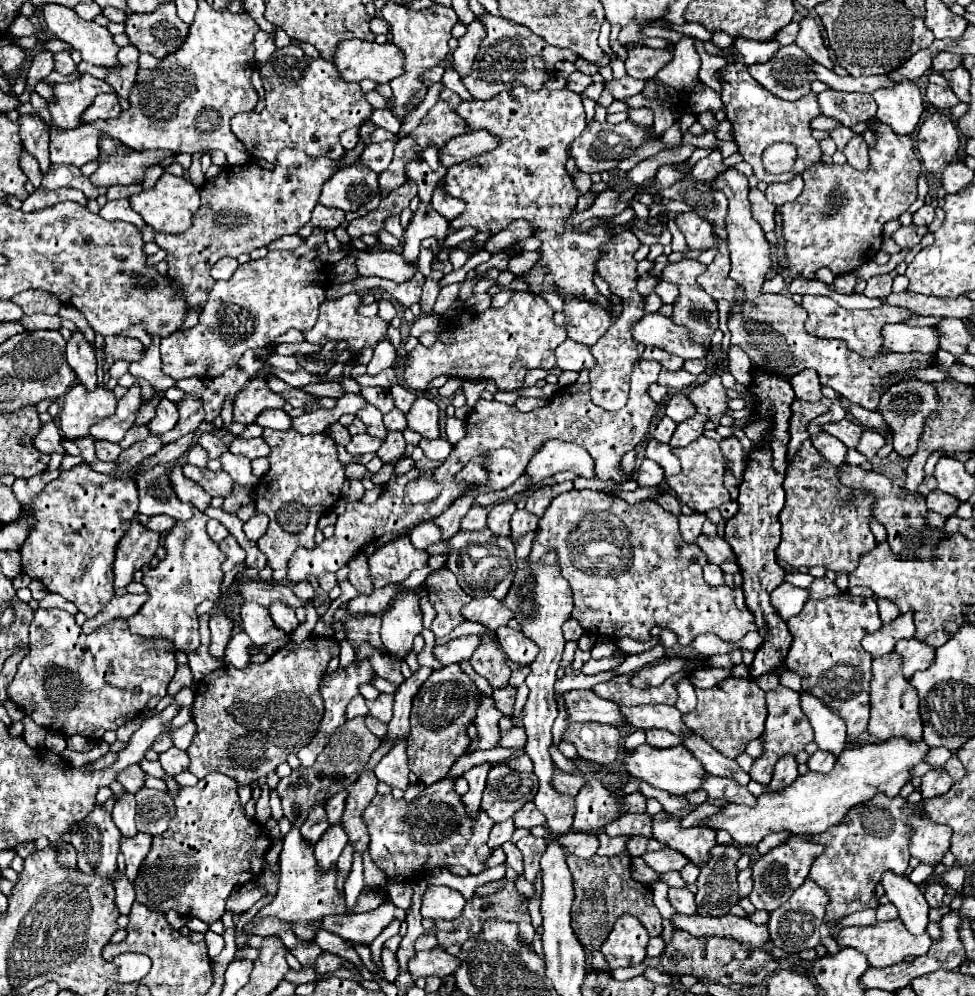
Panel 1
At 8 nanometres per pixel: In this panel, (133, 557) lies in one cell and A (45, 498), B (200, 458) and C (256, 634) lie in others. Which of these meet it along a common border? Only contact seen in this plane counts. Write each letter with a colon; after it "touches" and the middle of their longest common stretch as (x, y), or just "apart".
A: touches (115, 551)
B: apart
C: apart

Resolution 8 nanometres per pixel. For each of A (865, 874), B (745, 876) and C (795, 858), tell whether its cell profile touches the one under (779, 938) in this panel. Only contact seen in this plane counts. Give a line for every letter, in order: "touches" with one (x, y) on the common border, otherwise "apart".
A: touches (825, 892)
B: apart
C: touches (789, 897)

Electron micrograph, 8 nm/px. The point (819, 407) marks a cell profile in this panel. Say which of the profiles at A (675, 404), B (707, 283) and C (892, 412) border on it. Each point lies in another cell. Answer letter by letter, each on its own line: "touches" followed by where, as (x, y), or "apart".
A: apart
B: apart
C: apart

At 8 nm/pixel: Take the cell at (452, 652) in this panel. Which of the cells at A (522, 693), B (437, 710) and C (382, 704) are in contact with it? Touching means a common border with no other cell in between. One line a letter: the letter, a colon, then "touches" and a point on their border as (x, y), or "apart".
A: apart
B: touches (451, 663)
C: apart

